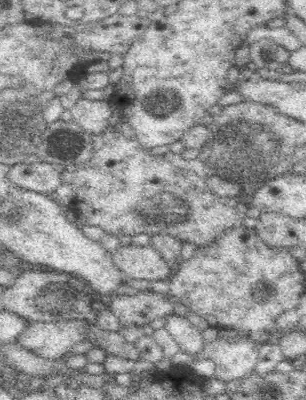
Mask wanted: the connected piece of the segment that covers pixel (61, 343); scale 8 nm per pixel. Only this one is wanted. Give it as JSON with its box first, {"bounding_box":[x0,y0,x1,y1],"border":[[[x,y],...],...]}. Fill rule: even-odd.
{"bounding_box":[18,319,87,360],"border":[[[84,319],[30,322],[19,335],[18,344],[46,359],[60,360],[73,345],[87,339]]]}

